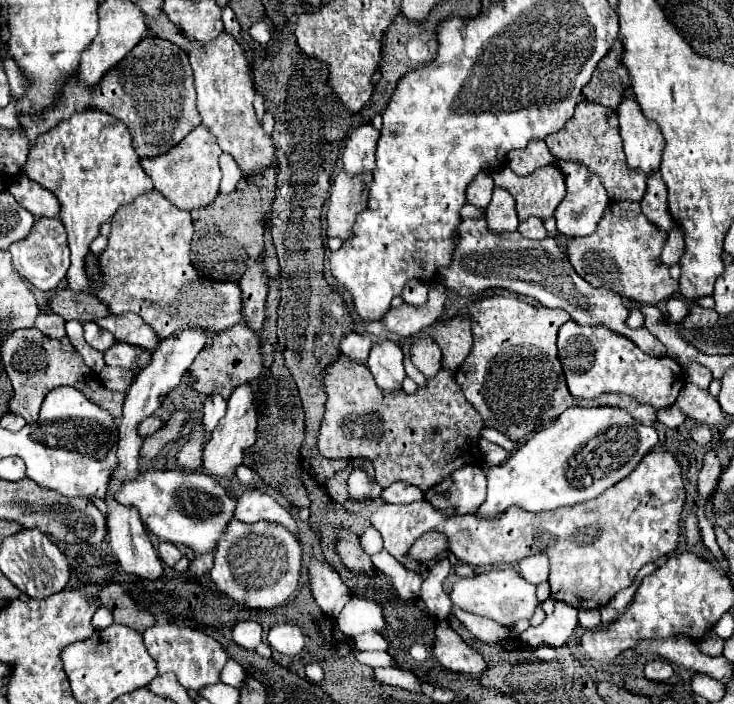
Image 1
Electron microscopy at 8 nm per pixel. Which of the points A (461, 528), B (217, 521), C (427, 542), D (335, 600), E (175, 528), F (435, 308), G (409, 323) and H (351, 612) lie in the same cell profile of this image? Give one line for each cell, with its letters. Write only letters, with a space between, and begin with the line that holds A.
A
B E
C
D
F G
H

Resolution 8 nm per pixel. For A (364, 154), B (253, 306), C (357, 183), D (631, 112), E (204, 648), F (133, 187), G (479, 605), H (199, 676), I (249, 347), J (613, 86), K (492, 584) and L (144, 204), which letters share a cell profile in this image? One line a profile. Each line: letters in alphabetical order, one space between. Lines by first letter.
A
B
C
D
E H
F
G K
I
J
L

